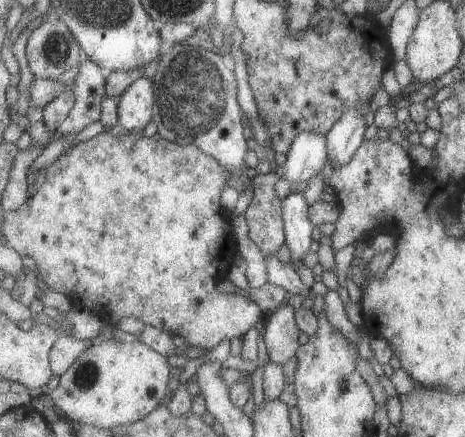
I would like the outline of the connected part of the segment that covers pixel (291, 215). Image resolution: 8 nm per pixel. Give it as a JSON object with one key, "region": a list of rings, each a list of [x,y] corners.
{"region":[[[303,192],[291,193],[283,199],[286,224],[286,245],[291,252],[291,263],[303,266],[305,254],[317,238],[317,226],[310,219],[310,207]]]}

